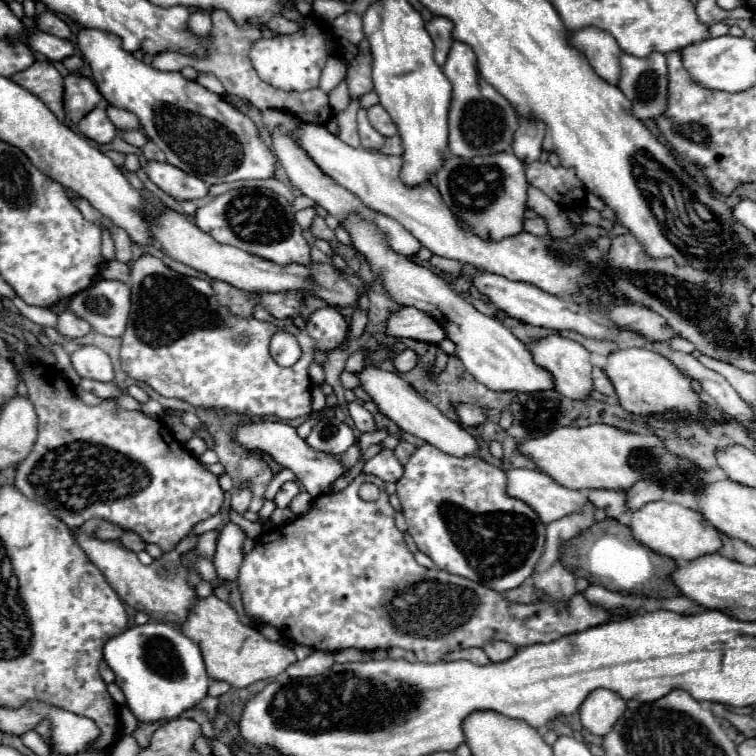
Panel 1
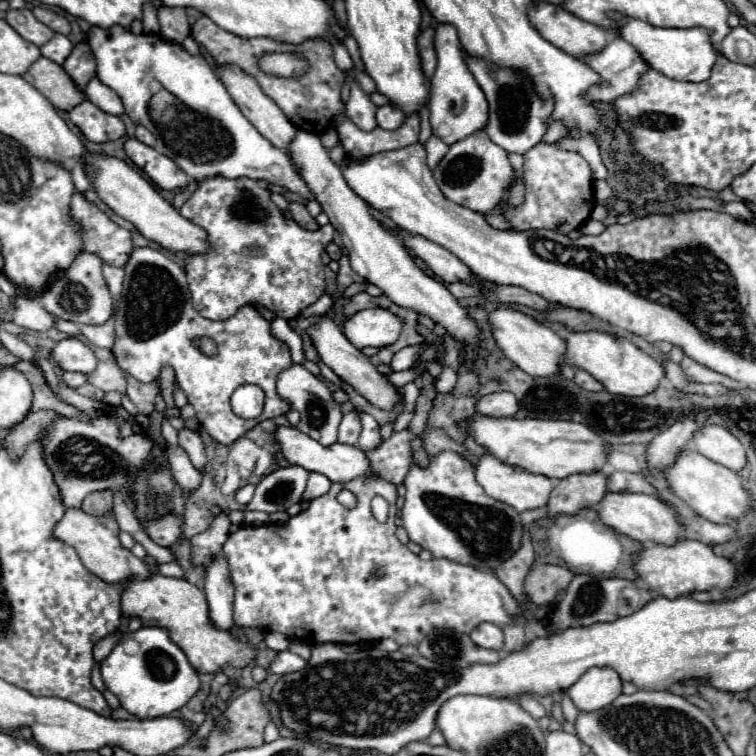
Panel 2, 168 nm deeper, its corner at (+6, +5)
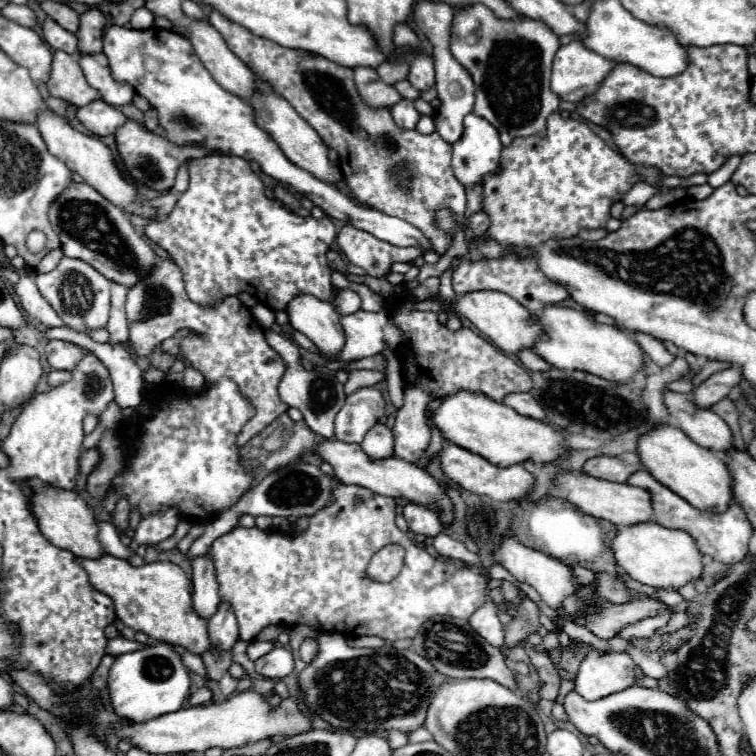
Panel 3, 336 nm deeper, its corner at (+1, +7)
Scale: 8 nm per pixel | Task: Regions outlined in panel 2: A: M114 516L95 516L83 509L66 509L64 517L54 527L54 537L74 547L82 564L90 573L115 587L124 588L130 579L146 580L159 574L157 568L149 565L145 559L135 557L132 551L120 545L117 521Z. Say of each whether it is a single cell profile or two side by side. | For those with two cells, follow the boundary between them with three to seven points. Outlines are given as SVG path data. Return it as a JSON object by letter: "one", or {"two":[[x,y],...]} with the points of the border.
{"A":"one"}

